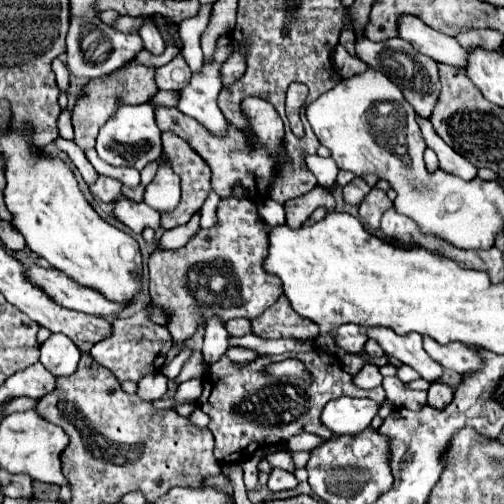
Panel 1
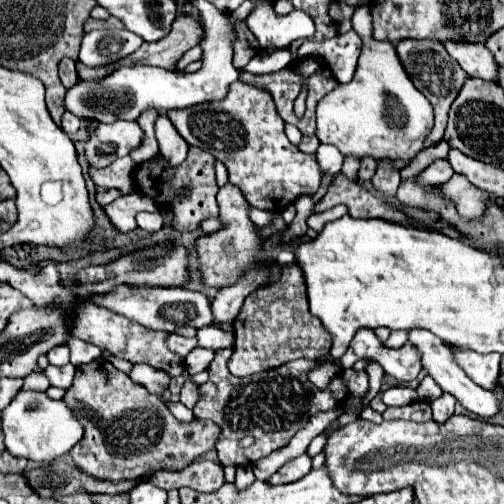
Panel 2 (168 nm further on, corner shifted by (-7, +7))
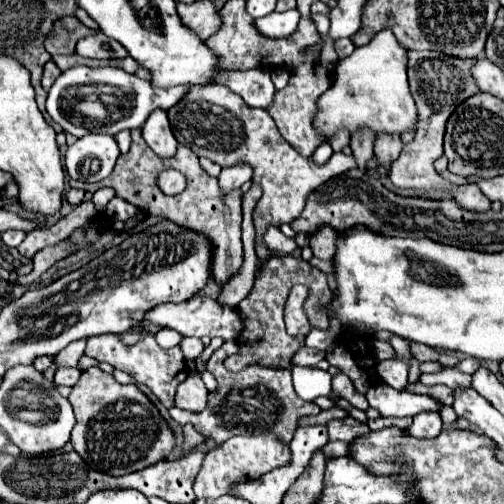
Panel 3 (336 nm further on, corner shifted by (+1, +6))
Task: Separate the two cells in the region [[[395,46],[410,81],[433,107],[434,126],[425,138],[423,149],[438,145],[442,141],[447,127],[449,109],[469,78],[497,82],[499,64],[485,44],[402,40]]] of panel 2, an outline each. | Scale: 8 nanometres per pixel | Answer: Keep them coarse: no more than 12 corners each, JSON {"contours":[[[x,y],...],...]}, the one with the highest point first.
{"contours":[[[443,42],[395,46],[410,81],[433,107],[423,149],[442,141],[469,76]],[[443,44],[469,78],[497,82],[485,44]]]}

